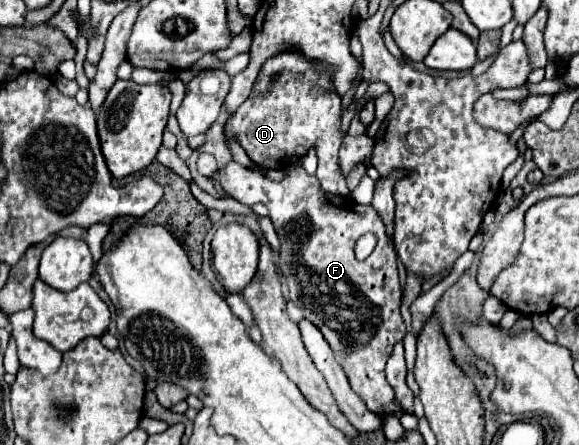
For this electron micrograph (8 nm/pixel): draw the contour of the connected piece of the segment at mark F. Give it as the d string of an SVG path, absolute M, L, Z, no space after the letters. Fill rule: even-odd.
M229 162L225 168L209 176L209 180L217 184L221 190L229 192L231 198L247 206L255 202L267 204L269 218L273 218L273 226L281 242L279 270L287 280L289 298L301 308L303 316L321 330L331 350L335 352L335 358L343 366L351 388L365 400L367 408L375 414L395 412L397 416L401 416L399 410L393 406L393 388L389 386L385 378L385 362L389 360L395 342L403 340L407 330L405 330L405 322L399 310L401 308L401 286L399 286L399 276L397 276L397 252L395 252L393 240L387 236L385 222L379 216L379 212L371 204L363 206L351 198L329 196L321 188L317 176L309 176L303 168L297 168L297 170L287 168L285 178L281 182L273 182L265 178L261 170L251 170L237 162ZM367 232L377 236L377 246L367 260L357 260L355 244Z

